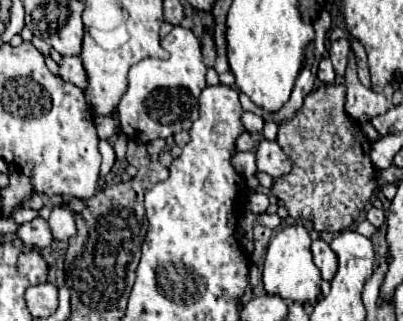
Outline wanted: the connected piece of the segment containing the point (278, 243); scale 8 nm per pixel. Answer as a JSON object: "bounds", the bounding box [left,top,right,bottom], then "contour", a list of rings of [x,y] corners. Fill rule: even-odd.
{"bounds":[262,225,322,305],"contour":[[[304,225],[284,227],[270,239],[266,249],[266,259],[262,265],[262,281],[268,295],[276,295],[286,301],[302,303],[302,305],[308,305],[320,297],[322,277],[320,277],[320,269],[312,261],[310,243],[312,239]]]}

